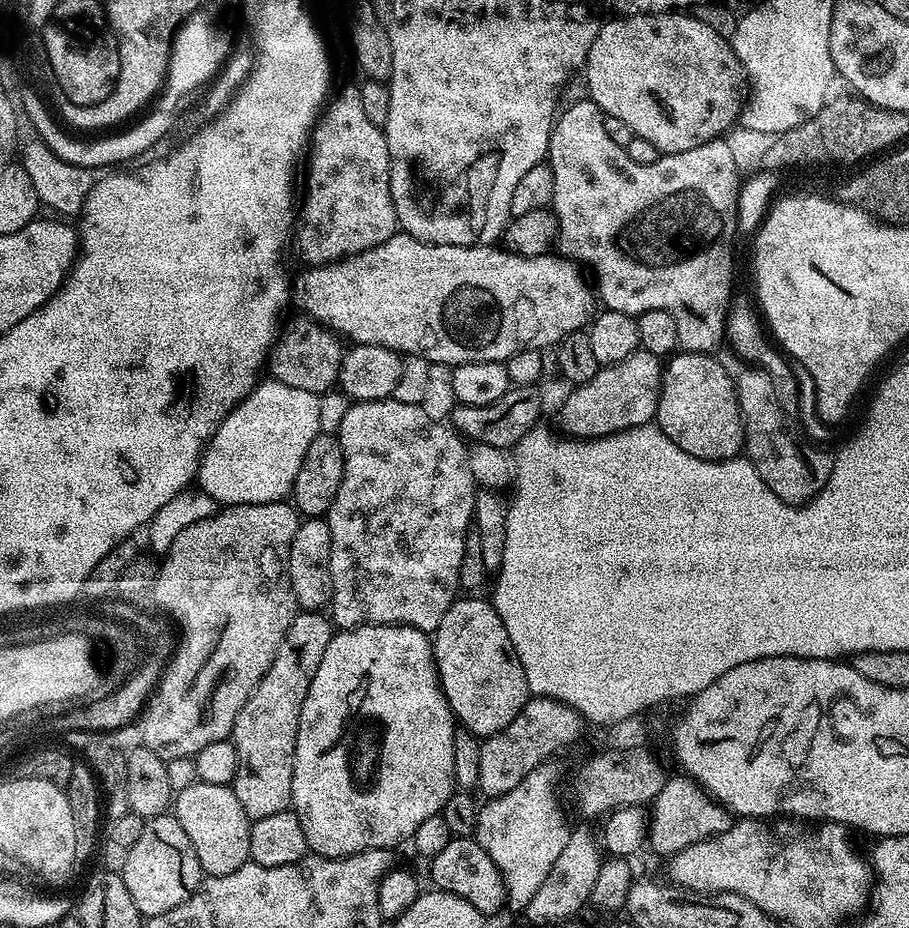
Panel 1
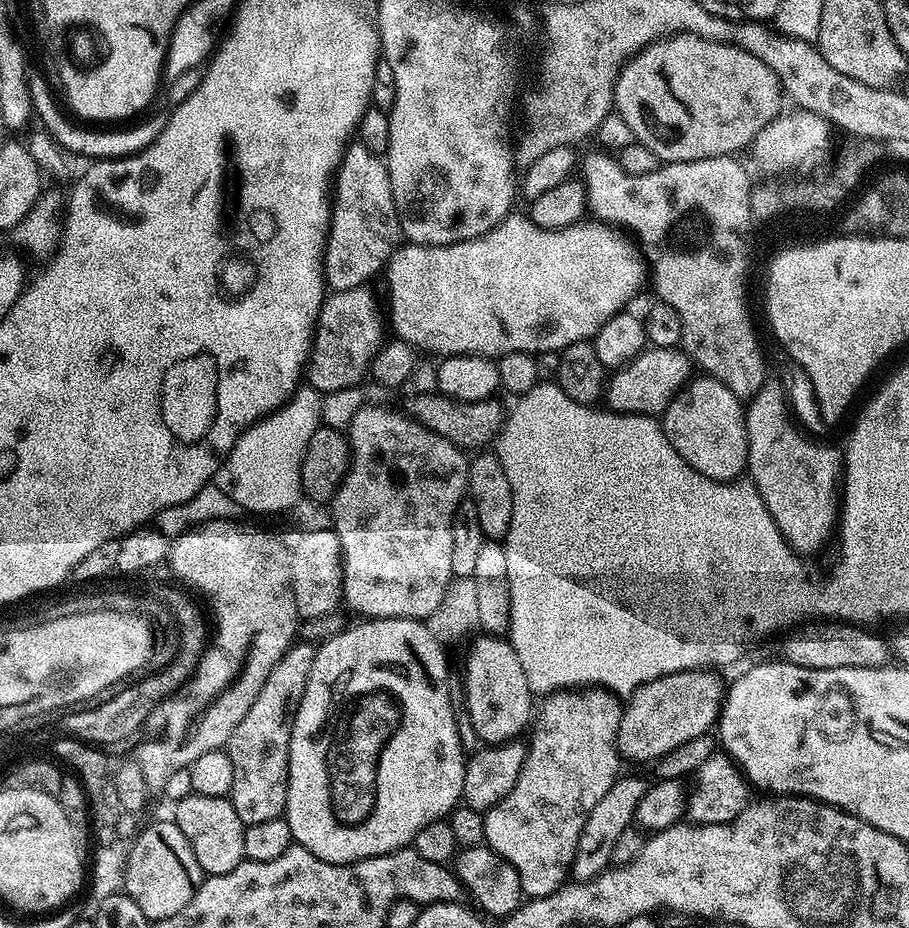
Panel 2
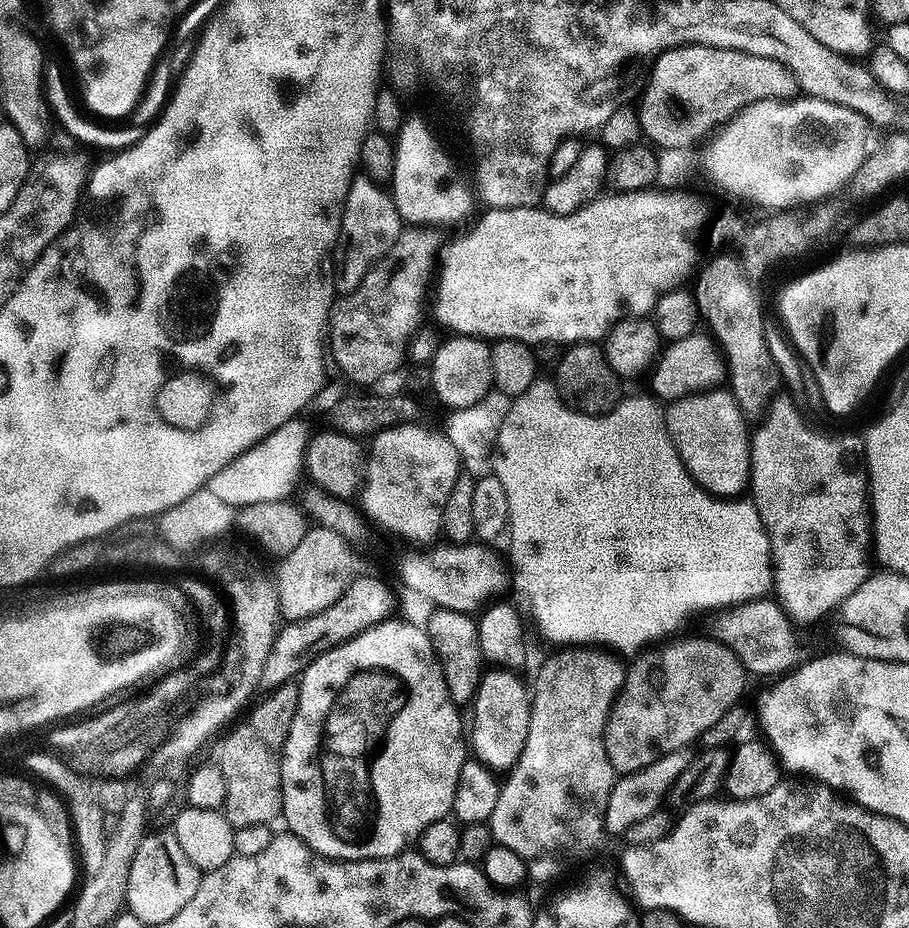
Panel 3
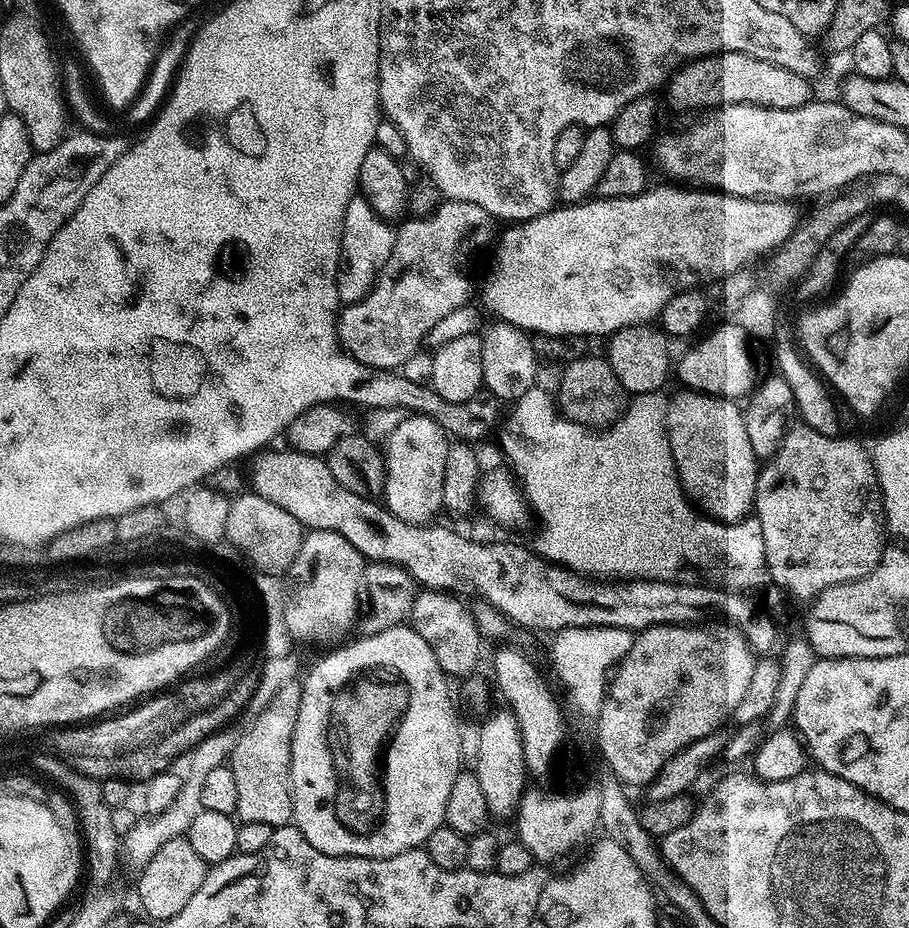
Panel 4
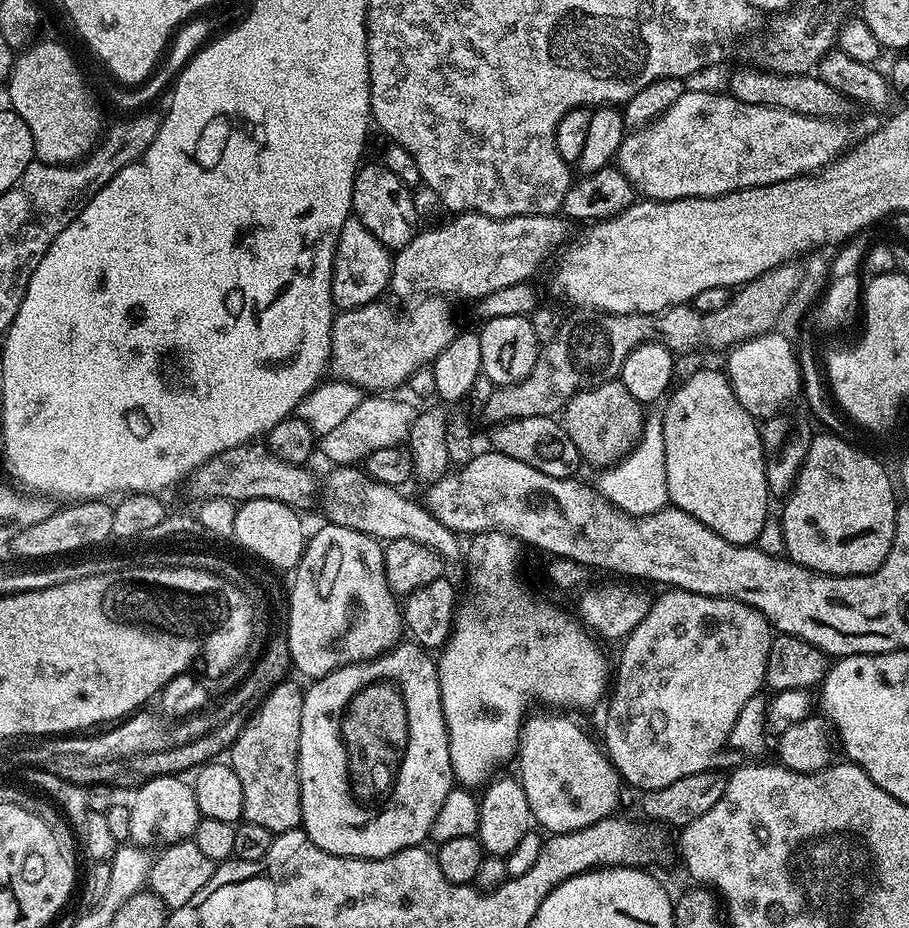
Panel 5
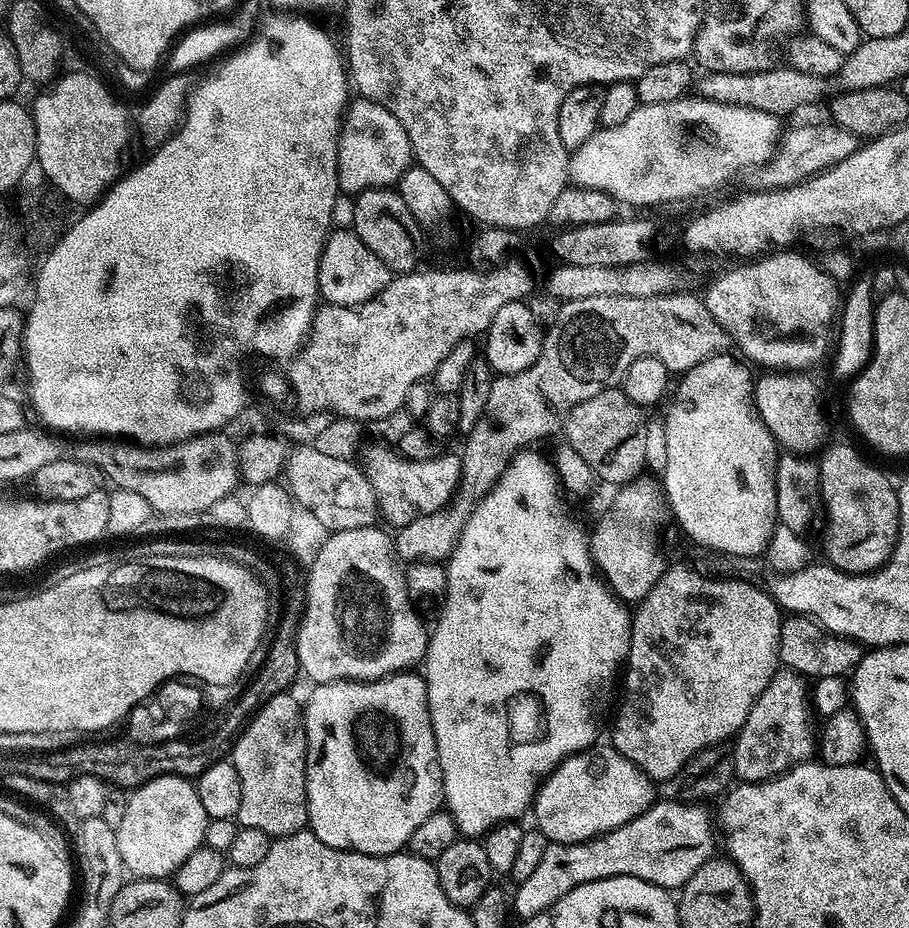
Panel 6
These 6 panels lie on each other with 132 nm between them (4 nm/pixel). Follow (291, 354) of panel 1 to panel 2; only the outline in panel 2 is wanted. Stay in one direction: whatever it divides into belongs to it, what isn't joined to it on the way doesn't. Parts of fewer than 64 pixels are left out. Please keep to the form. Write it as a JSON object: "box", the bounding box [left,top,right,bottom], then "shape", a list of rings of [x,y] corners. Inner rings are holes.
{"box":[306,286,384,394],"shape":[[[365,286],[325,295],[312,337],[310,363],[306,368],[307,383],[321,394],[357,387],[361,383],[359,380],[369,375],[372,360],[381,350],[384,328],[380,325],[376,296],[370,289]]]}

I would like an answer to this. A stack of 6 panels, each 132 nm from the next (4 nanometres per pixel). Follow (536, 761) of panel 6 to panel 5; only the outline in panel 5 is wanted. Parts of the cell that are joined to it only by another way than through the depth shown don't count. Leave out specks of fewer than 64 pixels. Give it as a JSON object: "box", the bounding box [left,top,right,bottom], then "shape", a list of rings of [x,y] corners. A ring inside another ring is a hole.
{"box":[436,530,610,786],"shape":[[[499,530],[481,535],[484,540],[476,544],[476,552],[470,548],[466,552],[468,584],[472,589],[465,600],[463,597],[459,601],[452,633],[439,653],[436,666],[450,742],[452,775],[464,786],[487,785],[497,775],[495,772],[511,756],[513,759],[517,755],[520,733],[532,703],[544,704],[548,700],[552,710],[592,708],[600,699],[605,699],[610,684],[610,664],[608,668],[603,650],[596,645],[597,637],[566,609],[548,600],[536,600],[532,604],[527,586],[520,584],[520,576],[516,573],[520,568],[521,541]]]}

